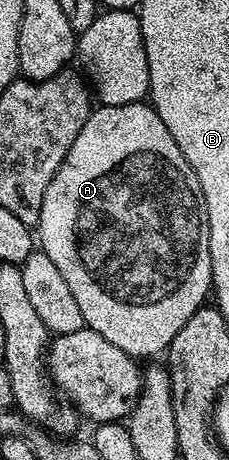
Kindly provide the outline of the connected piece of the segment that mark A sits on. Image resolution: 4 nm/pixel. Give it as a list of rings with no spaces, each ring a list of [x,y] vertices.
[[[129,103],[128,105],[100,104],[98,107],[92,108],[85,127],[81,127],[77,139],[73,139],[73,147],[69,147],[69,155],[65,155],[57,175],[53,175],[53,183],[49,183],[49,191],[45,191],[45,203],[41,203],[41,215],[37,226],[37,245],[45,255],[49,255],[49,259],[53,259],[53,263],[57,266],[57,271],[61,271],[61,275],[65,278],[65,283],[69,283],[69,291],[73,291],[73,299],[77,299],[77,307],[81,307],[84,326],[97,331],[97,335],[101,335],[101,339],[109,339],[109,343],[113,343],[113,347],[121,347],[121,351],[125,351],[136,359],[144,359],[143,357],[153,357],[149,359],[158,358],[155,356],[158,353],[160,356],[167,350],[169,343],[173,343],[173,335],[177,335],[177,331],[181,331],[181,327],[185,327],[185,323],[189,323],[189,319],[193,319],[193,315],[198,309],[204,308],[206,301],[203,300],[206,297],[208,300],[209,294],[213,289],[211,284],[211,252],[209,251],[209,215],[207,214],[205,195],[201,191],[201,183],[197,179],[193,167],[189,167],[185,155],[181,155],[181,147],[177,147],[177,142],[173,140],[173,135],[169,135],[169,127],[165,127],[165,123],[161,123],[161,115],[157,115],[157,111],[150,103]]]

